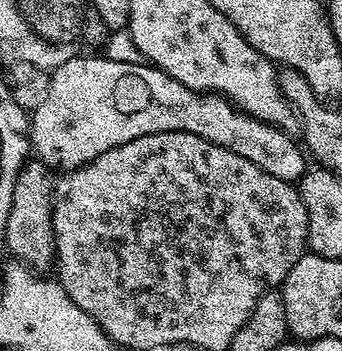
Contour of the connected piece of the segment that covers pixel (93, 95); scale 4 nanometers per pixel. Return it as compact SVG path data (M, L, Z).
M77 55L68 59L60 67L56 67L50 76L48 95L44 103L32 113L30 121L30 140L37 160L45 163L52 171L69 171L79 169L92 159L104 155L112 147L120 147L140 135L149 133L195 133L200 139L208 139L236 155L244 155L248 163L256 163L260 171L268 171L268 175L276 175L276 179L284 179L297 183L306 173L308 157L300 148L299 142L289 136L287 130L276 125L269 125L260 119L250 117L217 93L196 93L184 87L167 73L162 73L149 63L113 62L105 55Z

